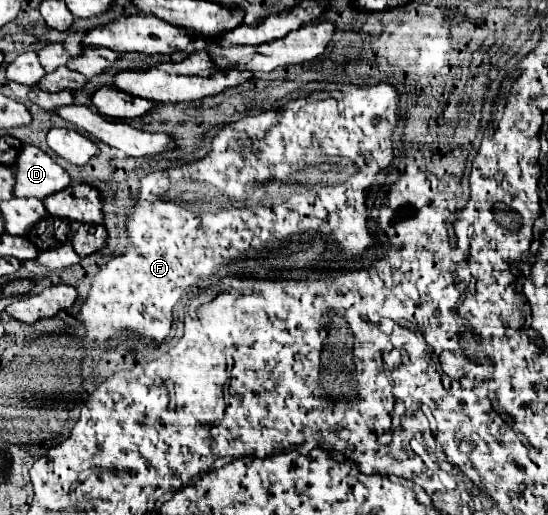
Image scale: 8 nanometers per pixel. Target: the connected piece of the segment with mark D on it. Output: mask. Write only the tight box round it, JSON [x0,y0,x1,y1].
[16,146,72,198]

